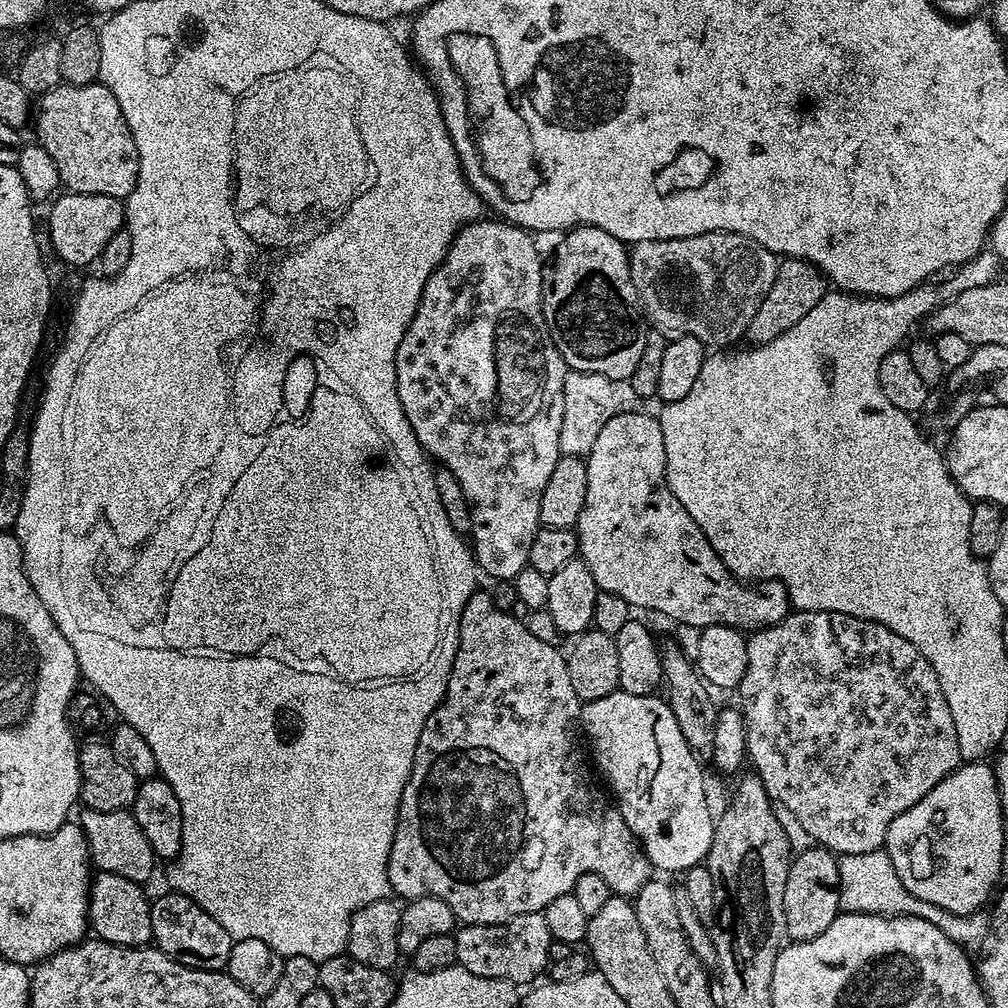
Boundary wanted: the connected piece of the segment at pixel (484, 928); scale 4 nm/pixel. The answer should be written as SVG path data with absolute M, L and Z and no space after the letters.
M543 912L515 916L504 924L470 924L461 927L455 938L460 967L470 970L470 974L475 976L509 980L511 984L523 986L549 967L547 950L553 939L550 930L546 930Z

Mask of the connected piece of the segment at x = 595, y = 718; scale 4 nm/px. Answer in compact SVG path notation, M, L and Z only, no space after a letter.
M611 692L606 698L587 701L581 707L578 724L588 735L591 763L594 768L596 763L612 787L611 795L626 826L640 841L653 869L683 874L708 856L714 812L712 816L708 809L697 753L682 738L678 718L674 718L667 699L658 697Z

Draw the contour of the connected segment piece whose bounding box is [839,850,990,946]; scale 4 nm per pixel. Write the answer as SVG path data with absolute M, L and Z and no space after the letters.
M887 851L846 854L840 856L839 861L840 907L843 911L865 912L875 916L913 916L938 926L938 930L942 930L942 934L956 944L978 946L984 941L990 920L983 911L959 916L942 910L942 906L934 906L930 902L922 902L922 898L914 898L914 894L910 894L910 890L902 886L902 878L898 878L898 870L894 870L894 862L890 862Z

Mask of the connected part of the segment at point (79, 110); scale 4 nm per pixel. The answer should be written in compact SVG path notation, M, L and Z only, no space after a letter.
M61 82L54 90L43 93L39 97L40 105L34 108L34 124L36 120L35 143L41 144L54 158L54 166L58 166L60 183L67 191L82 194L106 194L110 198L124 200L132 193L138 182L138 146L134 146L134 138L130 134L130 126L126 126L126 118L122 118L122 106L118 106L118 98L110 94L108 87L102 83L74 86Z

